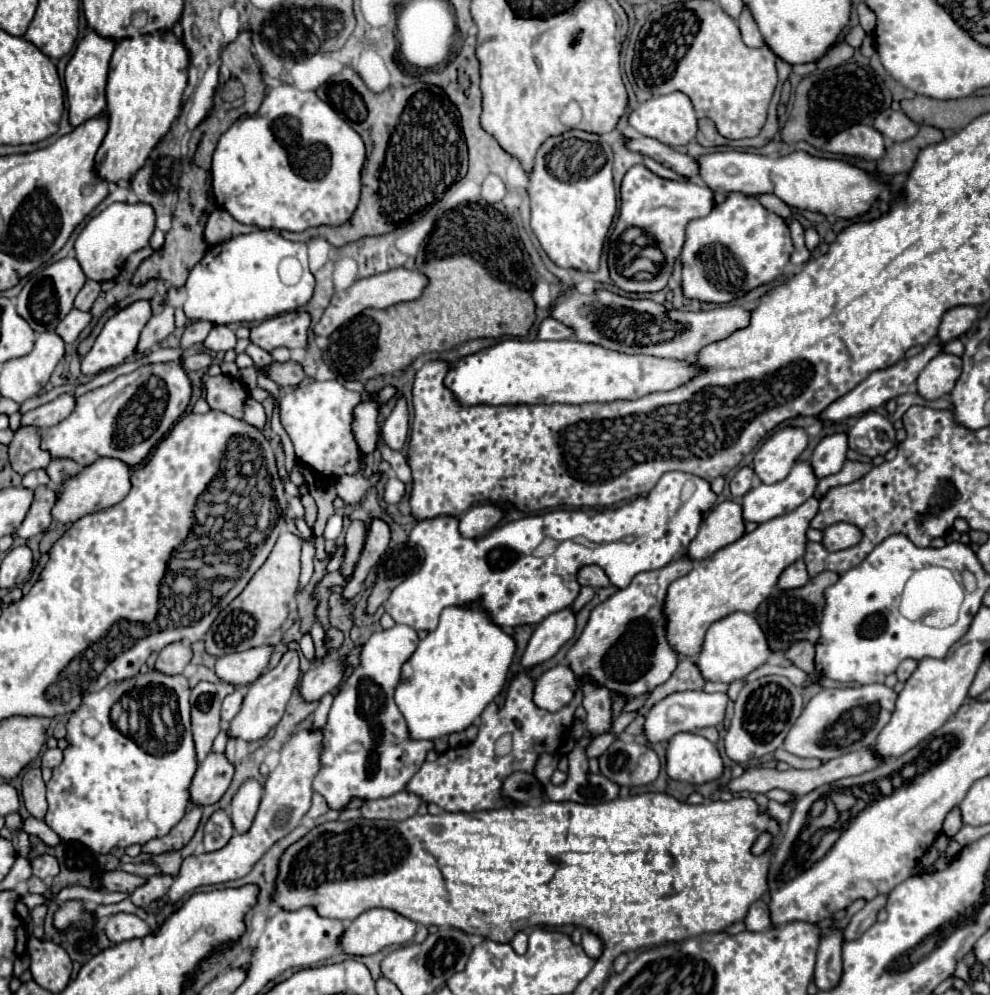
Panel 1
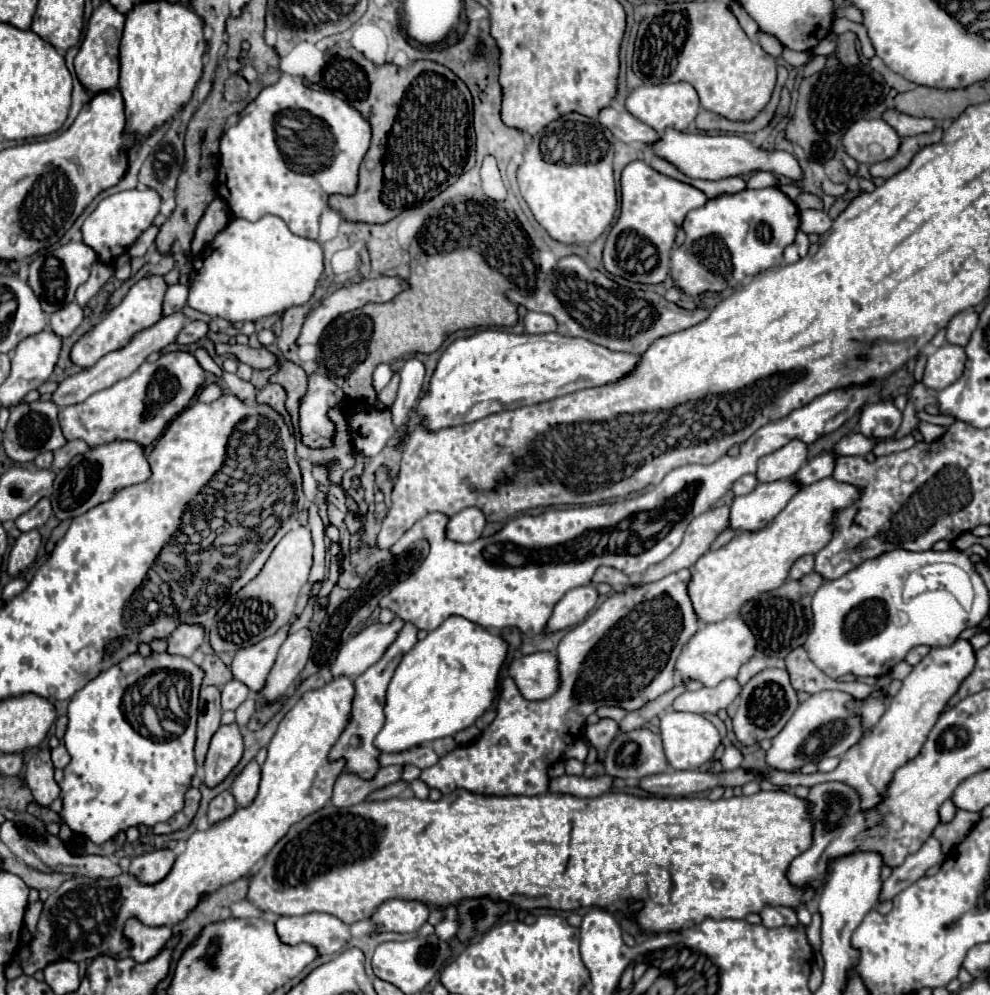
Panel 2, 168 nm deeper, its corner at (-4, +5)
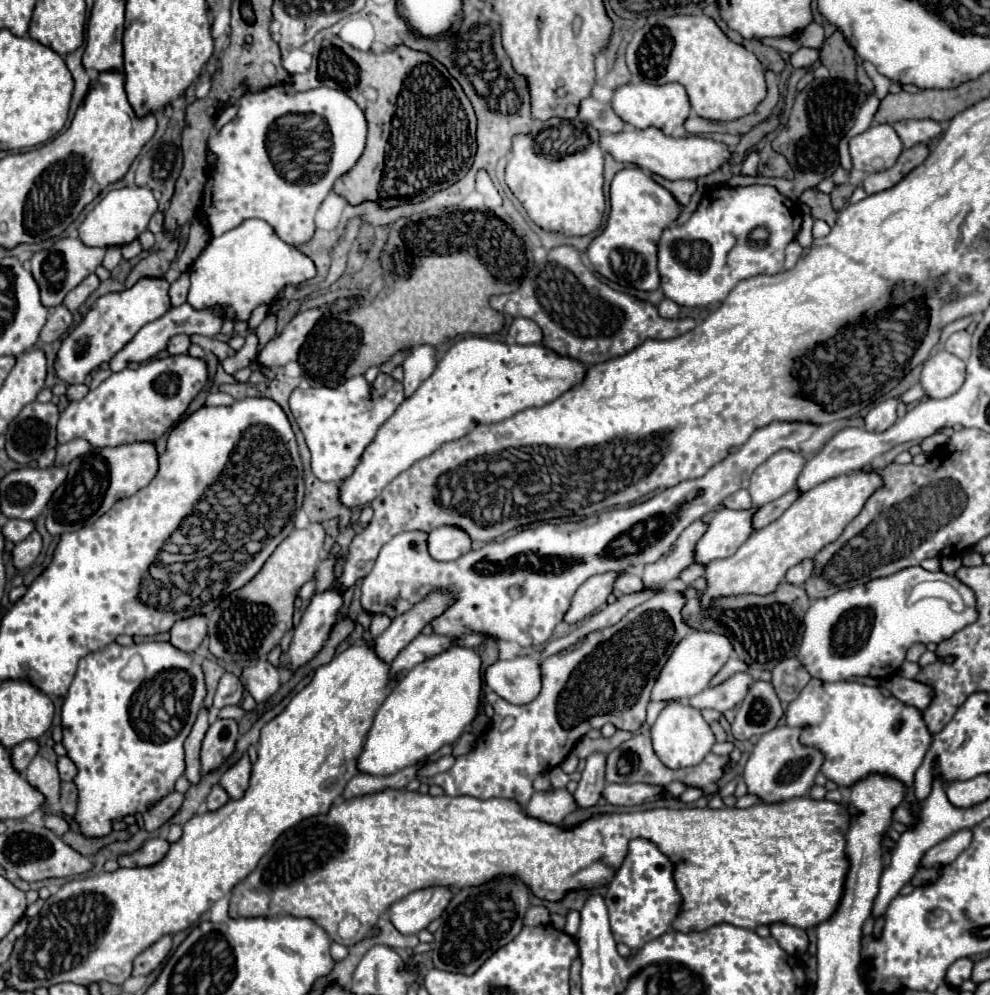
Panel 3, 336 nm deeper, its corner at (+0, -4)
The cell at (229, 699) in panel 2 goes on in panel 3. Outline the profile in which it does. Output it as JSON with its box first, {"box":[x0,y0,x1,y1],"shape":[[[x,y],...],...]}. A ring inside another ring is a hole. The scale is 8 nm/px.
{"box":[215,672,243,708],"shape":[[[225,672],[219,680],[219,686],[217,686],[217,692],[215,692],[215,706],[217,708],[223,708],[223,706],[229,706],[229,704],[239,704],[241,702],[241,694],[243,694],[243,684],[241,680],[231,674],[231,672]]]}

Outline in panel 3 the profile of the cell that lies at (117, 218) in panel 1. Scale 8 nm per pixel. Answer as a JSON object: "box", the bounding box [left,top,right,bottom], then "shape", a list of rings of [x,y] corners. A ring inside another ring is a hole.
{"box":[79,186,157,246],"shape":[[[127,186],[119,190],[111,190],[103,196],[103,200],[85,216],[79,226],[79,238],[87,246],[125,246],[139,238],[141,232],[147,230],[151,216],[157,212],[157,200],[149,188],[141,186]]]}

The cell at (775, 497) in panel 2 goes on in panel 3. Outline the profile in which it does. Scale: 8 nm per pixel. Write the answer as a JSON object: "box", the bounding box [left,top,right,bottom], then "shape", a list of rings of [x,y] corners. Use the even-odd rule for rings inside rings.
{"box":[693,508,753,568],"shape":[[[721,508],[707,526],[707,532],[695,544],[693,562],[703,568],[717,558],[729,558],[753,532],[751,510],[729,510]]]}

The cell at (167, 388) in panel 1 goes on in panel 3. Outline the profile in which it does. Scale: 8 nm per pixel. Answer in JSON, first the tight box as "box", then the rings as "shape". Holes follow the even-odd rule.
{"box":[57,354,207,446],"shape":[[[189,354],[155,358],[137,370],[121,370],[103,380],[95,390],[77,402],[71,402],[59,418],[57,442],[85,438],[91,446],[121,446],[127,442],[155,442],[187,410],[191,400],[207,382],[207,362]]]}

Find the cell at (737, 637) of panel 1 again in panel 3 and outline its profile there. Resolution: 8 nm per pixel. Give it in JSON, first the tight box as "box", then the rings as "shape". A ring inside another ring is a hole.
{"box":[651,632,733,700],"shape":[[[691,632],[677,644],[677,648],[671,652],[669,660],[665,662],[665,668],[661,668],[657,676],[657,684],[653,686],[651,700],[687,700],[695,694],[703,692],[709,684],[709,680],[723,668],[723,664],[729,660],[733,652],[731,642],[715,632]]]}

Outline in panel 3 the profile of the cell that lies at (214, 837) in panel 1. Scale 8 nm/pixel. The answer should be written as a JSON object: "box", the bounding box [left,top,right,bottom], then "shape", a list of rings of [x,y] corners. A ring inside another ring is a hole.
{"box":[207,784,229,810],"shape":[[[215,784],[215,786],[211,788],[209,796],[207,796],[207,808],[209,808],[209,810],[217,810],[217,808],[221,808],[223,804],[227,804],[227,800],[229,800],[229,796],[227,796],[225,788],[221,788],[219,784]]]}

